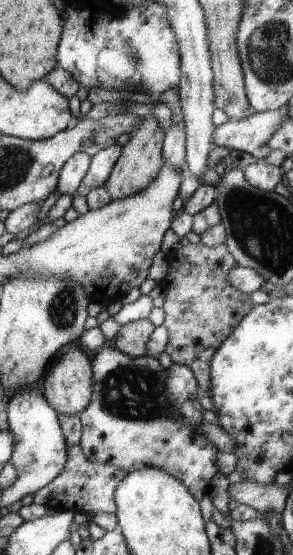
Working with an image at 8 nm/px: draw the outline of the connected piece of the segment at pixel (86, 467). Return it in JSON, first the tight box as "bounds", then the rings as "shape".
{"bounds":[34,414,128,516],"shape":[[[59,414],[59,424],[62,428],[67,456],[64,470],[54,478],[44,489],[34,494],[34,503],[46,506],[49,510],[85,513],[93,516],[98,512],[116,513],[114,494],[116,488],[125,480],[128,472],[112,464],[101,464],[88,460],[81,448],[82,422],[78,416]]]}

